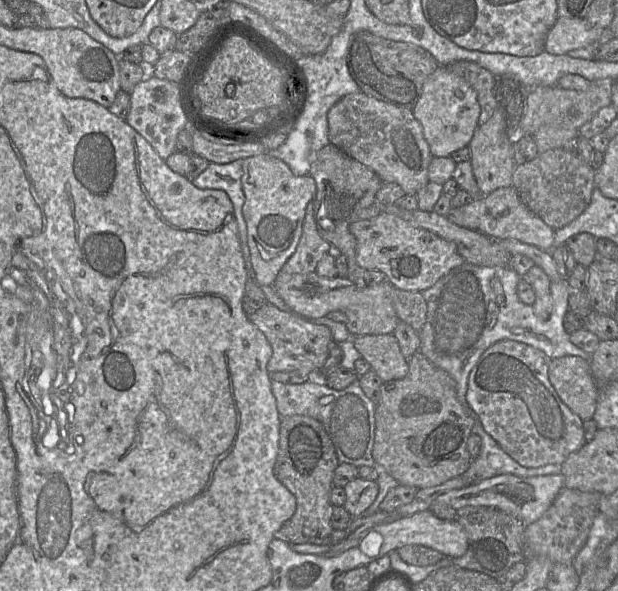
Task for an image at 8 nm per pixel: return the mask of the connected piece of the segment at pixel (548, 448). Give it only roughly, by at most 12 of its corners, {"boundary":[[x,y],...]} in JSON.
{"boundary":[[500,340],[468,378],[469,408],[526,468],[561,465],[583,421],[550,361]]}

